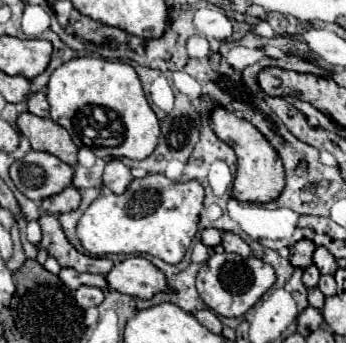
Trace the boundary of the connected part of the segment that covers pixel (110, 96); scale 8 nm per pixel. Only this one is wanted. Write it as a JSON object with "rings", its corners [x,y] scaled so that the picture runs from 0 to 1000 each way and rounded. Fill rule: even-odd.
{"rings":[[[251,163],[251,169],[211,169],[211,175],[176,187],[142,227],[136,297],[147,309],[147,321],[142,321],[147,350],[165,356],[171,367],[182,367],[228,431],[251,426],[286,461],[413,466],[454,426],[454,402],[465,385],[460,350],[454,350],[448,327],[431,315],[431,297],[413,274],[396,210],[384,204],[384,192],[373,192],[361,181],[321,181],[321,175]]]}

